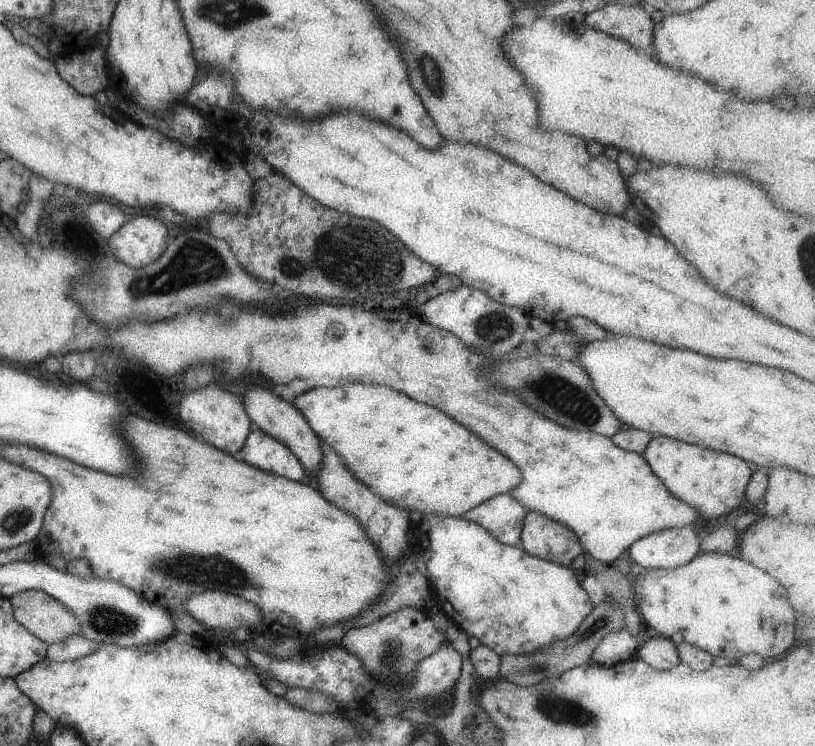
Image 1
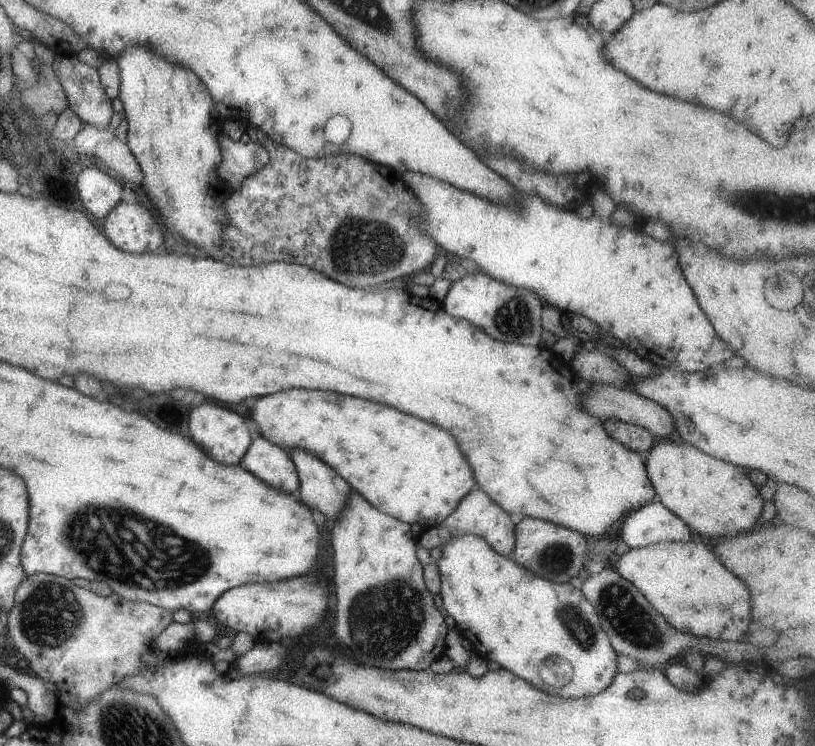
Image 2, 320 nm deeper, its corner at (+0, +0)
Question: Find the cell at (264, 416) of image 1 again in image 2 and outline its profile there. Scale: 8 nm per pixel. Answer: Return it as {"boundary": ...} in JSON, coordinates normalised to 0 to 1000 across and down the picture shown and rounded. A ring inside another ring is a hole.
{"boundary":[[[367,602],[353,606],[366,635],[368,673],[382,684],[387,681],[401,697],[415,696],[431,660],[429,651],[388,611]]]}

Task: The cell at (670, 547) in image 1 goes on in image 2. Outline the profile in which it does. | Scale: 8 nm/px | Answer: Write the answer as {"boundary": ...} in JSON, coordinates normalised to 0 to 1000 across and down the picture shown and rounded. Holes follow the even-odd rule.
{"boundary":[[[802,669],[772,686],[762,705],[762,723],[773,735],[809,725],[848,725],[847,708]]]}

